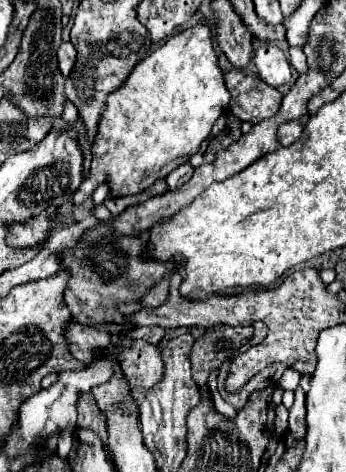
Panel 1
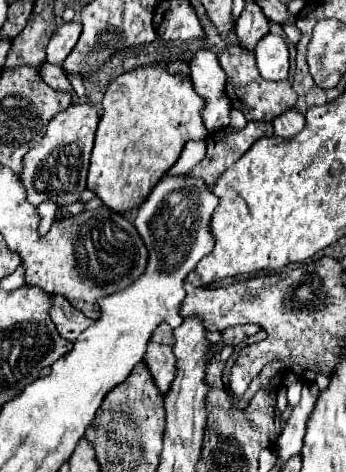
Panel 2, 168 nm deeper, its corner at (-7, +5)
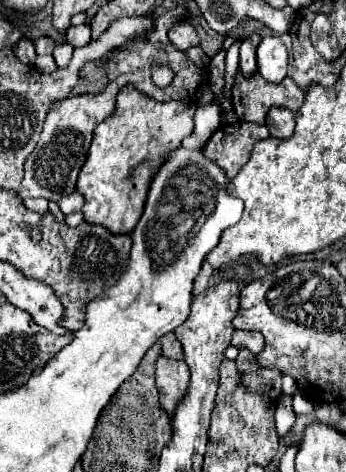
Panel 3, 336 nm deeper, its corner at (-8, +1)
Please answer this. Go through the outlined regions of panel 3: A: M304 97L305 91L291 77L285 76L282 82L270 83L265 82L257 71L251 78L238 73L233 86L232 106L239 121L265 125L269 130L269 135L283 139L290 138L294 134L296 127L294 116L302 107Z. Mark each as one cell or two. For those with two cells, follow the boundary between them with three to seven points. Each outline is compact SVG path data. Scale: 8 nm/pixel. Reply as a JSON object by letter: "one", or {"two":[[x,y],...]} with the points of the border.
{"A":{"two":[[294,113],[287,107],[274,105],[265,116],[265,124]]}}

